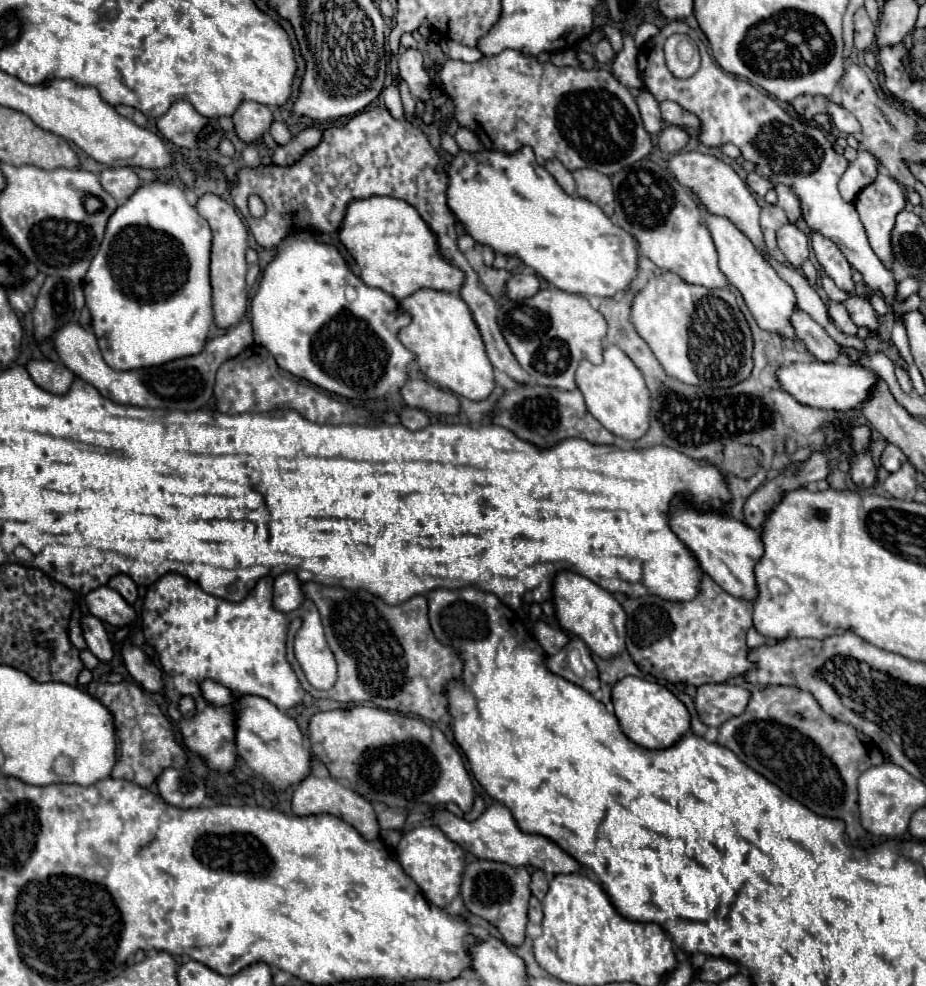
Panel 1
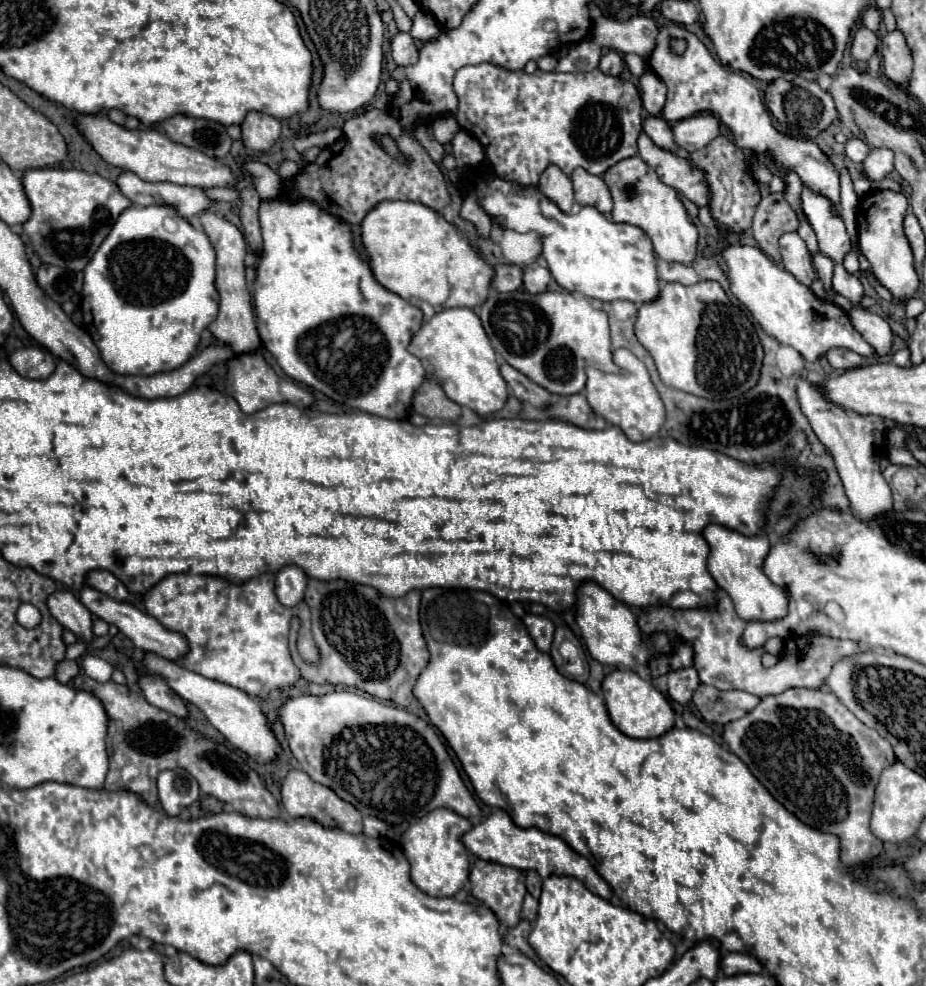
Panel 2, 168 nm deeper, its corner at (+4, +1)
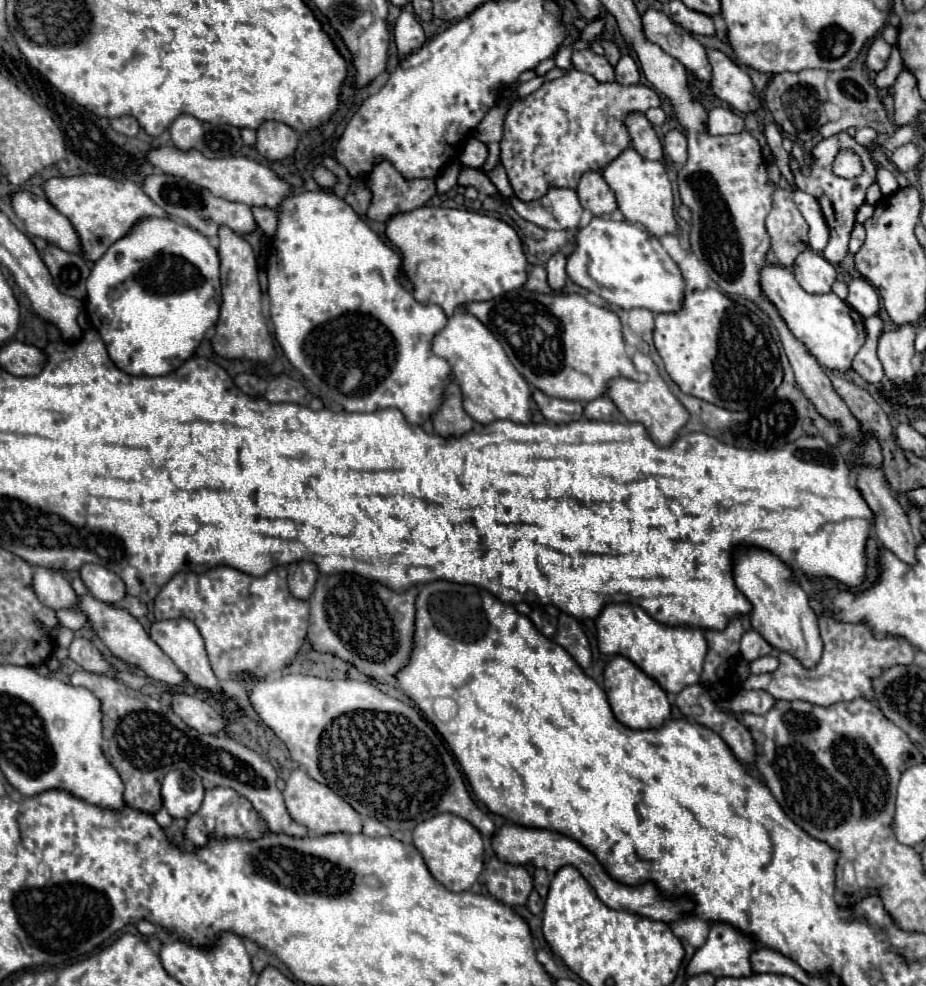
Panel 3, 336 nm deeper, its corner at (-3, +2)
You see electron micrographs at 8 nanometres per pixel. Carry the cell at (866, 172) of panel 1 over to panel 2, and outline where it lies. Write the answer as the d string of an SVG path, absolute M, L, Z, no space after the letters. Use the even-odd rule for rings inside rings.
M889 148L871 150L869 156L865 158L863 166L865 166L865 174L867 174L869 180L875 180L875 182L883 180L885 176L889 176L895 170L895 166L893 166L893 150L889 150Z

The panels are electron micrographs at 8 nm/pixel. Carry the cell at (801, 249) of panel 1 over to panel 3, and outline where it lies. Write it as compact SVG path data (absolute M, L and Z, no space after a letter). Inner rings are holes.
M806 249L796 257L792 271L808 293L830 293L830 287L836 281L836 269L812 249Z

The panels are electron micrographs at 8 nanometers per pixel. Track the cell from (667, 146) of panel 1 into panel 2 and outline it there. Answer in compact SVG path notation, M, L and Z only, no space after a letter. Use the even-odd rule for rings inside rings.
M713 114L707 116L693 116L687 120L681 120L673 126L675 142L685 148L687 152L701 150L707 146L707 142L715 140L719 136L719 120Z

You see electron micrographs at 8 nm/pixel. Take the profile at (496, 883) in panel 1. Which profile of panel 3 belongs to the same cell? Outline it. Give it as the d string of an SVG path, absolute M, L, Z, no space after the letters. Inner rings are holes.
M492 857L484 871L484 883L490 895L504 905L526 905L532 891L532 877L522 865L508 865Z

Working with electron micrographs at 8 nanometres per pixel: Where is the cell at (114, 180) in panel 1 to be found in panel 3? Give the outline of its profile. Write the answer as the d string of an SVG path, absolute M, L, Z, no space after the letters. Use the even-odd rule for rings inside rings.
M152 173L150 177L146 177L142 189L170 217L184 221L186 225L190 225L192 229L200 231L206 237L216 237L220 225L226 225L232 231L238 231L240 235L250 233L250 231L256 229L256 221L254 221L252 211L250 211L250 207L246 203L232 203L232 201L226 201L222 197L214 197L208 189L202 189L202 187L198 187L194 183L188 183L184 179L178 179L174 175Z

